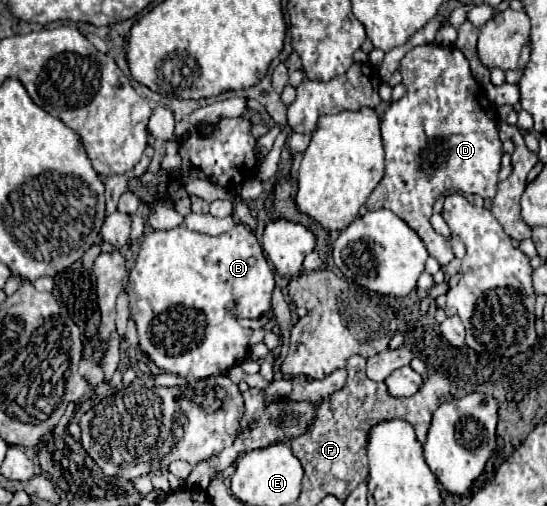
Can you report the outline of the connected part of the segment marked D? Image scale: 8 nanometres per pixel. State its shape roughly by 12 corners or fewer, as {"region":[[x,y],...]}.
{"region":[[416,46],[380,120],[392,210],[446,266],[440,194],[496,194],[496,108],[456,46]]}

